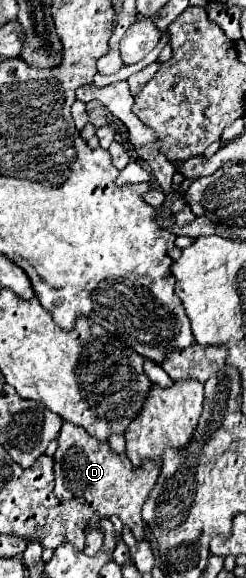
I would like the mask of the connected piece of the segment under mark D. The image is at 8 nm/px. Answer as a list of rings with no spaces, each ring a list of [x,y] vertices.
[[[63,423],[61,435],[57,437],[57,453],[55,453],[55,495],[69,499],[85,499],[97,519],[89,525],[87,531],[87,543],[85,553],[95,555],[97,549],[103,543],[103,535],[97,527],[97,521],[105,515],[117,515],[123,525],[127,525],[137,539],[143,539],[143,519],[141,519],[141,505],[145,503],[147,495],[151,493],[155,481],[159,477],[159,463],[153,459],[145,459],[139,467],[131,465],[127,455],[115,453],[107,441],[99,441],[95,437],[89,437],[83,427],[77,427],[73,423]]]

